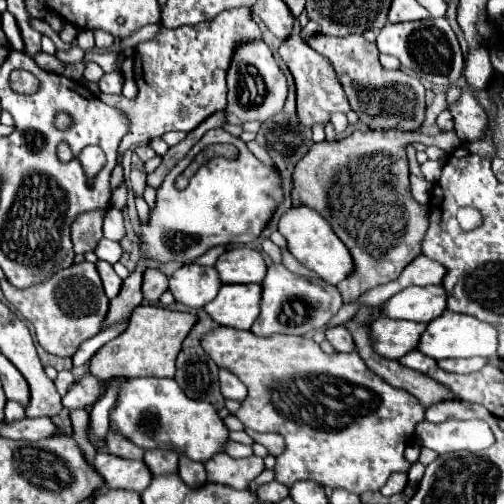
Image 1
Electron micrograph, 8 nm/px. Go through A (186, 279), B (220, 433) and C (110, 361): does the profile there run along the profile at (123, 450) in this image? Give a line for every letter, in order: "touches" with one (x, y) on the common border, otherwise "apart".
A: apart
B: touches (127, 437)
C: apart

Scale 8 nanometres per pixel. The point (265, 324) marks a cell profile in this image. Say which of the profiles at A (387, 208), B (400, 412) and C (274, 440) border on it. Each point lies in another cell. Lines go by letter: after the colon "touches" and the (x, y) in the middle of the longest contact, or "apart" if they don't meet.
A: touches (339, 294)
B: touches (271, 335)
C: apart

